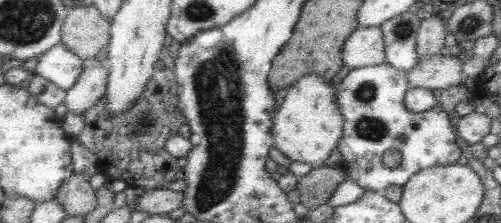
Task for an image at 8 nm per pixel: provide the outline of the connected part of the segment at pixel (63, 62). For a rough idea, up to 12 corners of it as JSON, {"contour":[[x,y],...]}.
{"contour":[[60,44],[40,57],[36,74],[71,90],[84,61]]}

